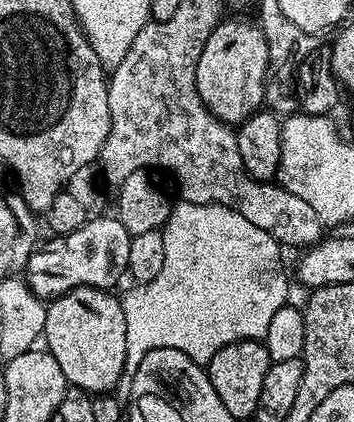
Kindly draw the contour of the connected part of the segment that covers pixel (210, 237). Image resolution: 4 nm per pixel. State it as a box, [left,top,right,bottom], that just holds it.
[116,200,290,399]

